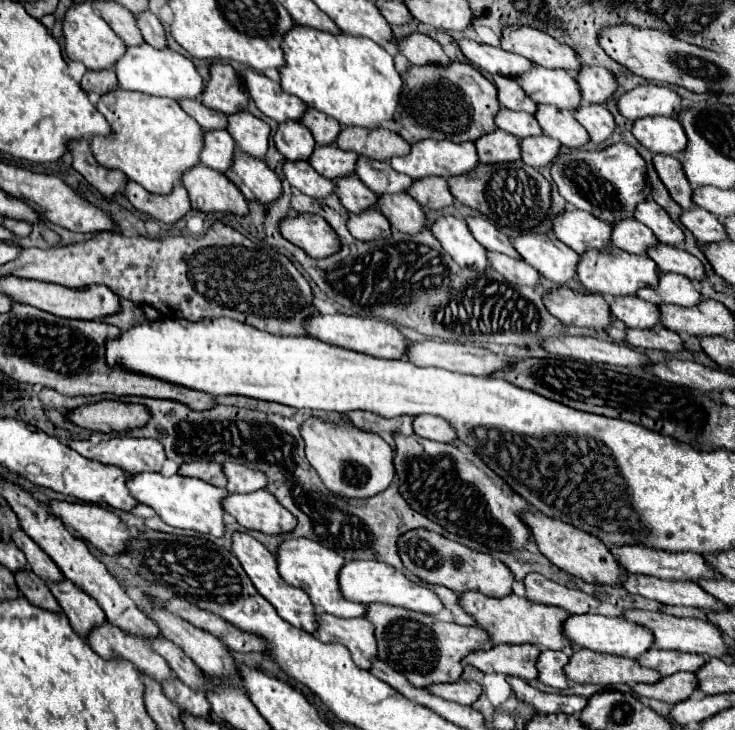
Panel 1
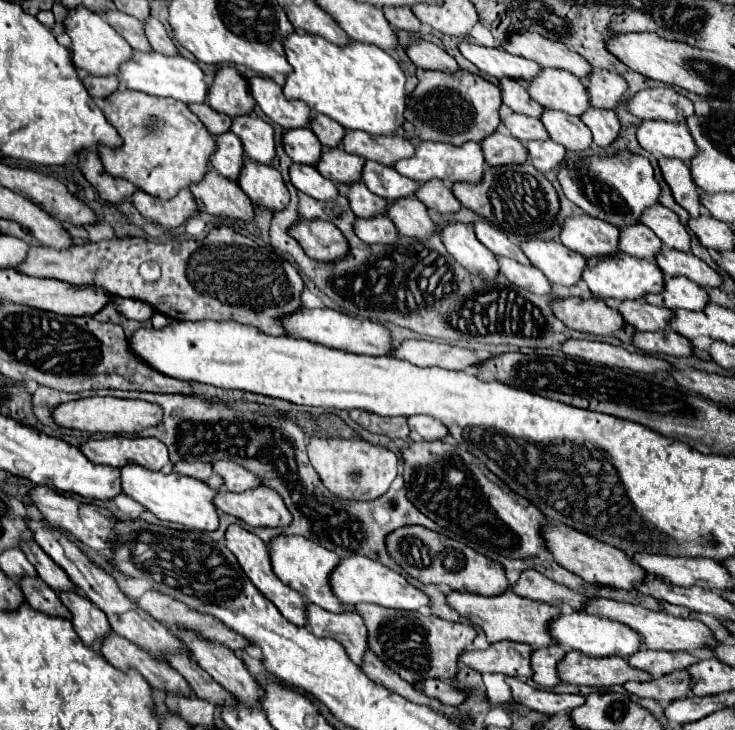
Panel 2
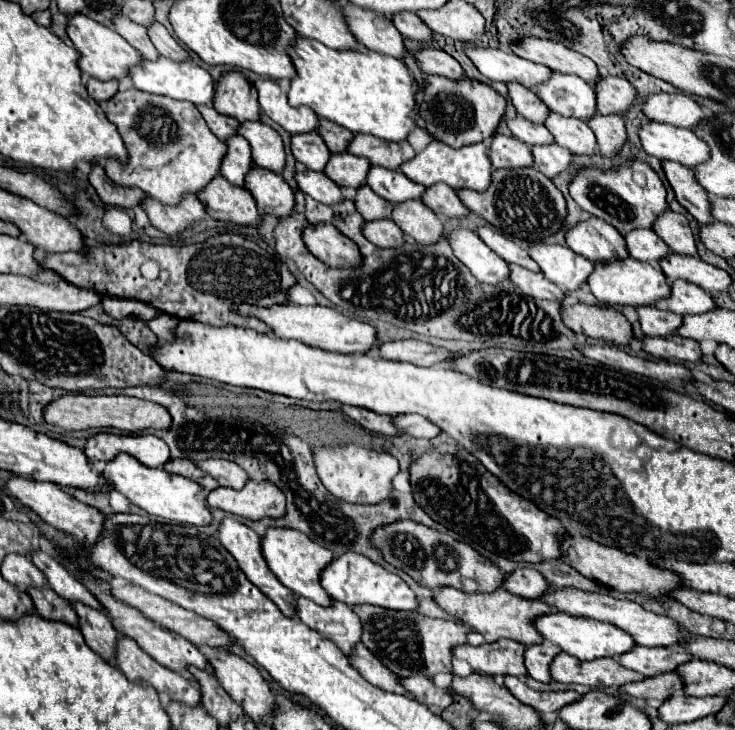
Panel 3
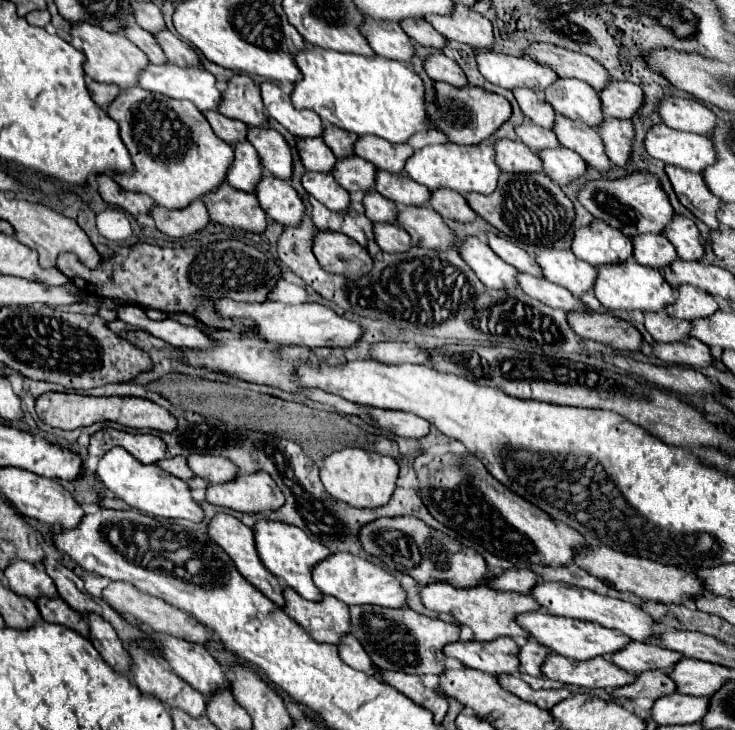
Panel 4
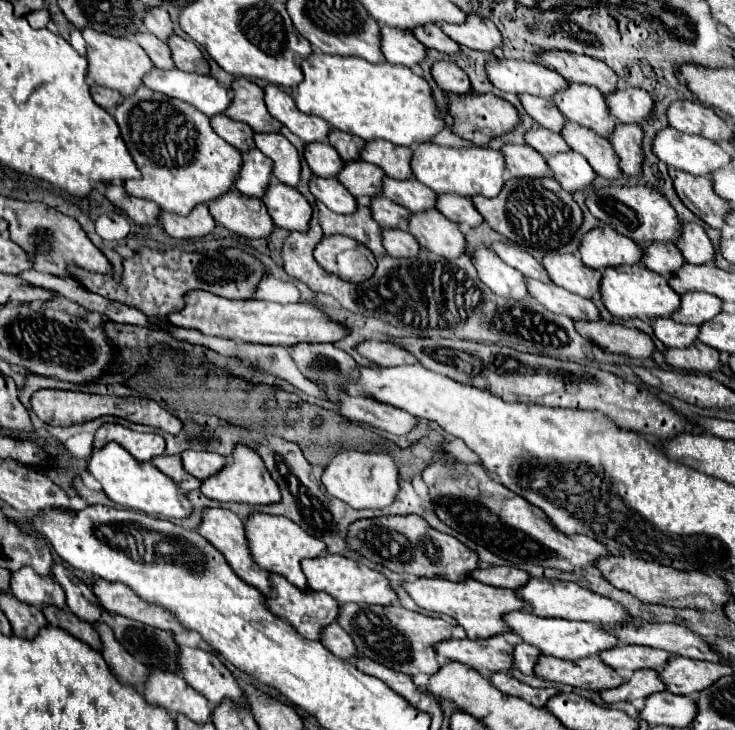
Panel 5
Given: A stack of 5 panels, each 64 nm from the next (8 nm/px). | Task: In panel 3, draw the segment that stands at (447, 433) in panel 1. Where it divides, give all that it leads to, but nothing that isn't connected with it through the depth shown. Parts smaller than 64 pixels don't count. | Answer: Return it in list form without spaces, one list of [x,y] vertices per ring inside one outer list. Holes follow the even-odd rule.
[[[420,414],[396,416],[394,424],[398,428],[402,428],[404,434],[410,434],[414,438],[434,438],[434,436],[438,436],[442,432],[440,428],[436,428],[436,424],[432,424],[428,418],[420,416]]]

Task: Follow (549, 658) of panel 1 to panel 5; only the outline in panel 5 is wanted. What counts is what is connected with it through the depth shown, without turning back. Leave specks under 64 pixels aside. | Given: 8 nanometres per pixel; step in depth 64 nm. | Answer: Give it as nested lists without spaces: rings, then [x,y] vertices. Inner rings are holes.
[[[518,644],[516,650],[514,650],[516,668],[522,674],[534,674],[534,666],[536,666],[538,658],[540,658],[540,650],[538,648],[532,648],[530,644]]]

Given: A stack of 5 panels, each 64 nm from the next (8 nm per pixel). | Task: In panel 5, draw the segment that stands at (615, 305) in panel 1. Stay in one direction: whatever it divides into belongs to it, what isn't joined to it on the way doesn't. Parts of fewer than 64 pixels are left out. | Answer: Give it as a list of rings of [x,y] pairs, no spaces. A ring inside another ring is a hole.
[[[672,318],[652,320],[654,336],[670,348],[686,348],[698,338],[698,328],[688,324],[678,324]]]

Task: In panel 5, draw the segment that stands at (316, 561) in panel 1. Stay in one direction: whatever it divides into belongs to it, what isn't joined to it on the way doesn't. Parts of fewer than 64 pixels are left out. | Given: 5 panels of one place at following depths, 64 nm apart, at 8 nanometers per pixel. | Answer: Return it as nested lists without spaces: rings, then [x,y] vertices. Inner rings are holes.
[[[252,514],[248,520],[244,520],[246,526],[246,536],[250,542],[250,550],[252,550],[252,558],[258,562],[260,568],[272,572],[272,574],[280,574],[284,576],[288,582],[292,582],[296,588],[300,588],[302,592],[308,592],[310,586],[306,582],[306,576],[300,568],[300,562],[304,558],[318,558],[326,552],[326,544],[316,540],[314,536],[306,534],[298,524],[294,524],[288,518],[282,516],[270,516],[270,514]]]

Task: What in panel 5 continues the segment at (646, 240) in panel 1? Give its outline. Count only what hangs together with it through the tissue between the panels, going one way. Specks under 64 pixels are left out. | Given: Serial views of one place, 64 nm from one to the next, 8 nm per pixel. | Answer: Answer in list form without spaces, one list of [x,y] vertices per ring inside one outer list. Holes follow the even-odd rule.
[[[644,244],[642,250],[646,252],[642,264],[664,278],[670,278],[684,264],[680,250],[672,244]]]

